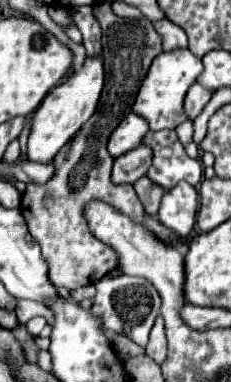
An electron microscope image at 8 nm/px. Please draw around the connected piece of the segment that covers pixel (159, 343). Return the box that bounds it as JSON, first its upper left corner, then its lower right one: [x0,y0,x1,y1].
[146,316,166,364]

